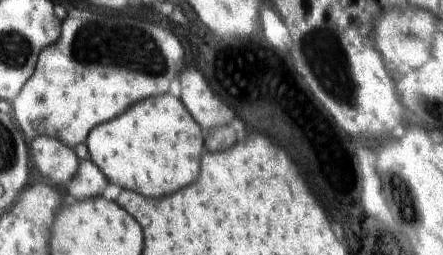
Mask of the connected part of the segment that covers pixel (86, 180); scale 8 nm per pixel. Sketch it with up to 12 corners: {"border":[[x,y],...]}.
{"border":[[80,159],[67,189],[70,200],[98,197],[108,179],[92,160]]}

